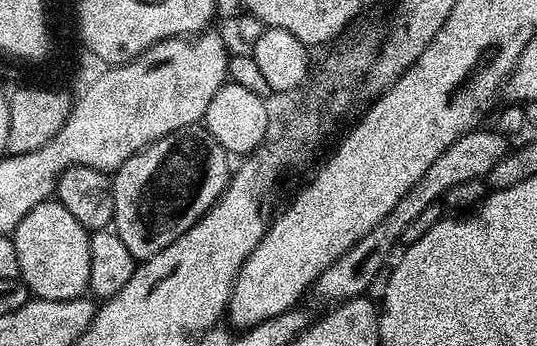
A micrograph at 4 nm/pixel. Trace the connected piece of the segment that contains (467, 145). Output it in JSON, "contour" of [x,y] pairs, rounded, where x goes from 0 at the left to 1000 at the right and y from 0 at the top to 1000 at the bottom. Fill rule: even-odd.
{"contour":[[[924,373],[903,376],[872,379],[862,396],[832,419],[832,431],[825,431],[825,442],[810,454],[803,488],[795,488],[795,500],[788,500],[788,512],[780,512],[780,523],[773,523],[773,535],[765,535],[765,546],[758,546],[750,569],[743,569],[736,604],[728,604],[728,616],[721,616],[721,627],[713,627],[713,639],[706,639],[706,650],[698,650],[691,673],[683,673],[683,685],[661,697],[661,708],[654,708],[654,720],[646,720],[646,731],[639,731],[631,754],[609,766],[609,777],[594,789],[594,801],[583,815],[579,853],[598,876],[613,876],[605,882],[644,876],[648,864],[680,853],[685,829],[702,803],[704,809],[711,803],[726,757],[724,734],[730,731],[732,711],[739,699],[743,705],[749,699],[754,656],[765,650],[765,639],[773,639],[773,627],[780,627],[780,616],[788,616],[795,592],[803,592],[821,572],[825,558],[832,558],[832,546],[842,546],[845,535],[862,535],[862,523],[909,512],[914,488],[922,488],[922,477],[929,477],[929,465],[950,434],[952,413],[942,393]],[[709,780],[713,780],[711,795]]]}

